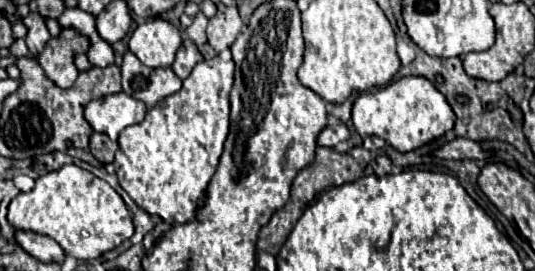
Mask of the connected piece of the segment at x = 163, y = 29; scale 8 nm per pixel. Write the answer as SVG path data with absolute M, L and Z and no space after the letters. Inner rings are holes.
M149 18L131 34L129 50L149 68L167 68L173 64L181 42L181 32L173 24L163 18Z

